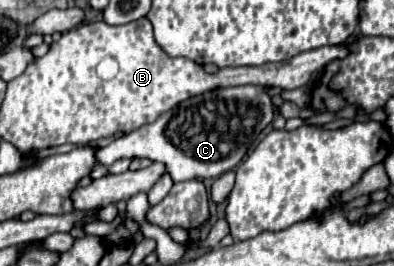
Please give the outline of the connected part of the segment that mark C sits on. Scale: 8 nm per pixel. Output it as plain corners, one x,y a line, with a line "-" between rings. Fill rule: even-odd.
256,85
226,87
202,93
200,97
190,97
176,109
162,113
154,123
148,123
106,147
100,147
96,157
102,165
112,165
122,157
148,157
166,165
168,175
174,183
188,179
220,177
222,173
234,169
248,147
260,135
260,131
272,123
274,107
270,95

